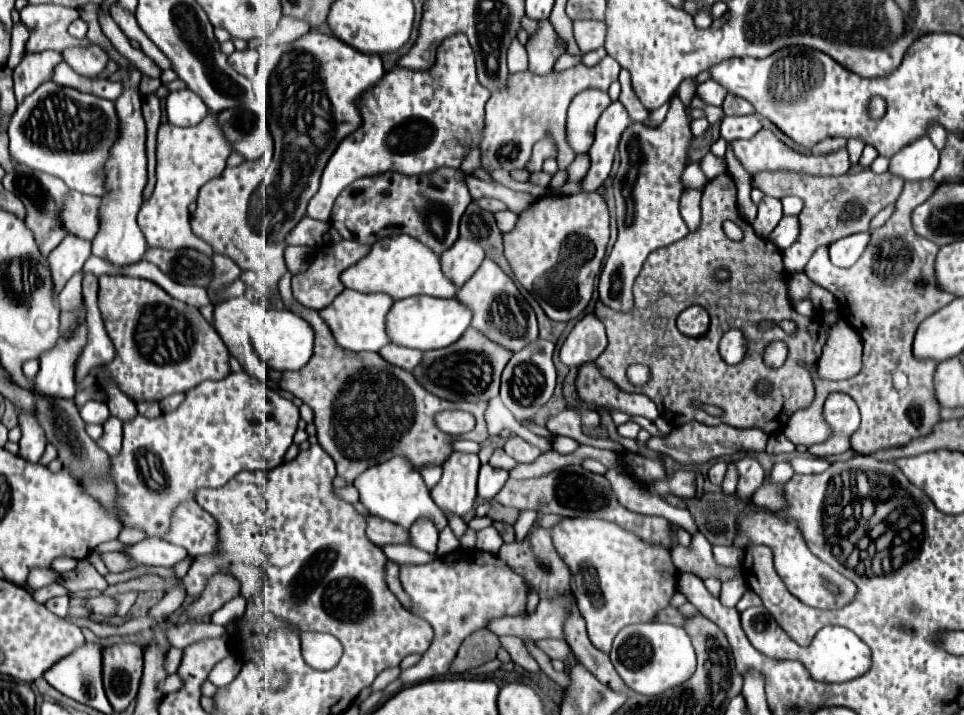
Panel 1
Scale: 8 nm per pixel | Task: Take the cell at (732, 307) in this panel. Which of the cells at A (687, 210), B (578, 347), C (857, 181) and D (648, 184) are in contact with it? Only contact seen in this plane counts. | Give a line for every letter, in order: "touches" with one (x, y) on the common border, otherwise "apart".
A: touches (700, 213)
B: touches (604, 332)
C: touches (783, 263)
D: touches (632, 291)

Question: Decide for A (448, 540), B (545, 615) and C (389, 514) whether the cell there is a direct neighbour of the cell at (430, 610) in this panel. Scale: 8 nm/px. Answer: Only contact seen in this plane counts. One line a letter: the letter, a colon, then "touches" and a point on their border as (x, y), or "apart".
A: touches (449, 552)
B: touches (501, 616)
C: apart

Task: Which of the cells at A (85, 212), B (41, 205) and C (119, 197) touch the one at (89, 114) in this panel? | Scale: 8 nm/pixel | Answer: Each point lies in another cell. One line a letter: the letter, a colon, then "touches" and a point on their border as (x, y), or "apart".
A: touches (86, 193)
B: touches (45, 173)
C: touches (111, 148)

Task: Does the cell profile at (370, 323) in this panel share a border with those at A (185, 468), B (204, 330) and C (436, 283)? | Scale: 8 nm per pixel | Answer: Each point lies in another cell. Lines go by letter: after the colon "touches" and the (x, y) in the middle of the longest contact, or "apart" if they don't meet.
A: apart
B: apart
C: touches (371, 292)

